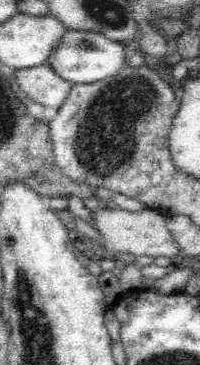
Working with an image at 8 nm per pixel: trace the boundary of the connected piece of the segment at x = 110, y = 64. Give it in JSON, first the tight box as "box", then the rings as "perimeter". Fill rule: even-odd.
{"box":[47,30,128,84],"perimeter":[[[68,30],[61,39],[60,45],[52,52],[47,64],[66,81],[73,84],[91,84],[115,77],[128,63],[125,45],[103,36],[101,33],[82,30]]]}

